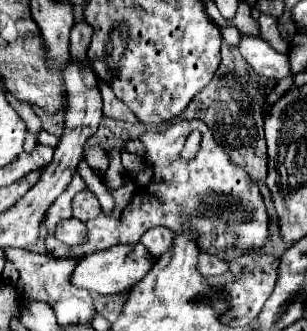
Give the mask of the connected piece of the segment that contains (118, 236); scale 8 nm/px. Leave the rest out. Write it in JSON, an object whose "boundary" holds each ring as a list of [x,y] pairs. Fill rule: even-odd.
{"boundary":[[[176,119],[174,123],[170,123],[166,131],[148,131],[140,137],[140,141],[146,147],[142,171],[138,175],[126,175],[122,187],[108,189],[110,195],[114,197],[114,207],[110,213],[100,213],[94,221],[86,221],[88,231],[86,231],[84,243],[66,245],[54,237],[56,225],[72,217],[70,201],[74,193],[86,189],[84,179],[76,173],[68,189],[54,201],[54,205],[50,205],[50,209],[44,215],[44,223],[48,229],[46,251],[52,257],[84,257],[88,253],[108,249],[120,243],[134,245],[148,229],[158,225],[168,227],[172,231],[178,231],[178,225],[186,227],[196,235],[198,249],[210,255],[220,253],[226,247],[226,241],[236,241],[238,233],[246,229],[252,229],[252,239],[250,237],[244,239],[244,241],[252,241],[252,243],[246,243],[246,247],[252,247],[252,251],[262,249],[262,245],[268,239],[268,225],[270,225],[264,197],[260,195],[260,189],[252,181],[248,171],[230,161],[230,155],[214,139],[212,131],[204,121]],[[196,129],[202,133],[200,149],[194,159],[186,161],[182,159],[182,149],[188,135]],[[246,197],[252,197],[252,203]]]}

